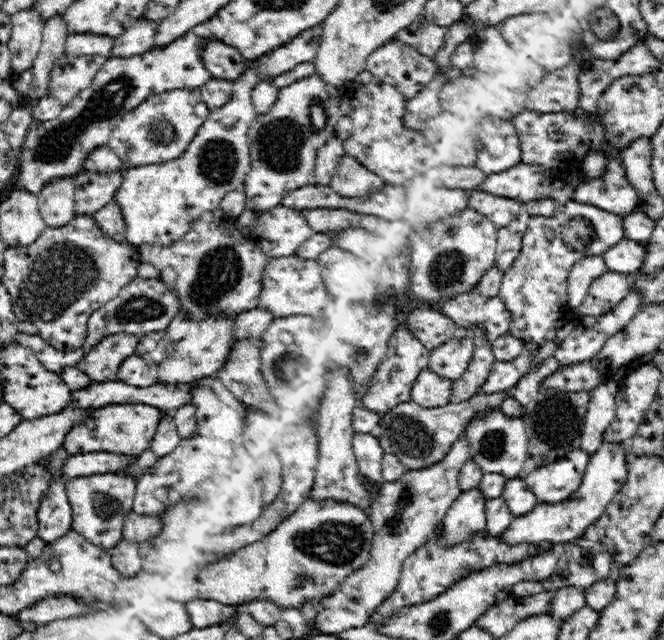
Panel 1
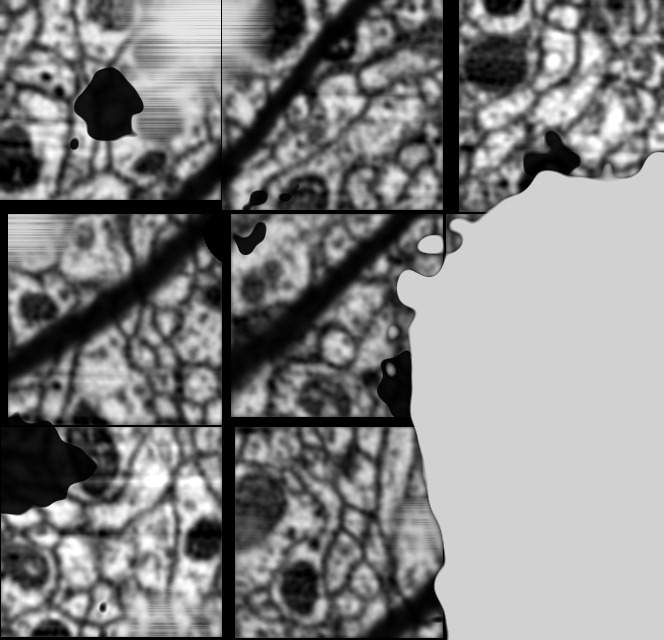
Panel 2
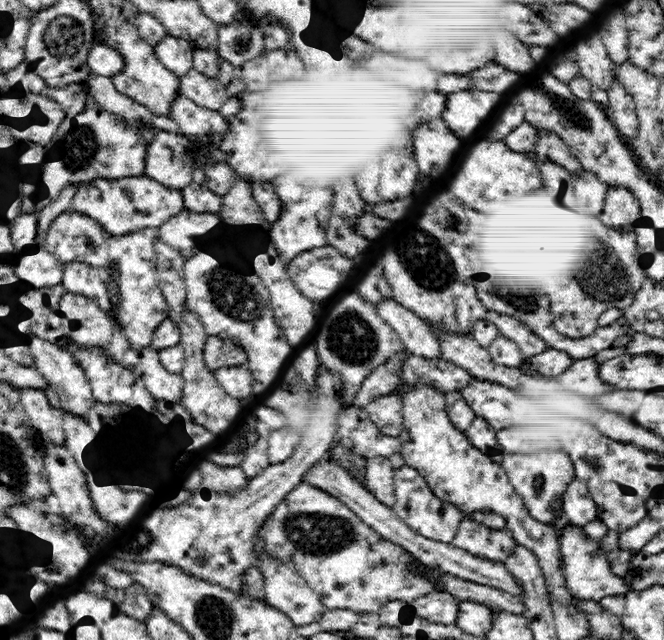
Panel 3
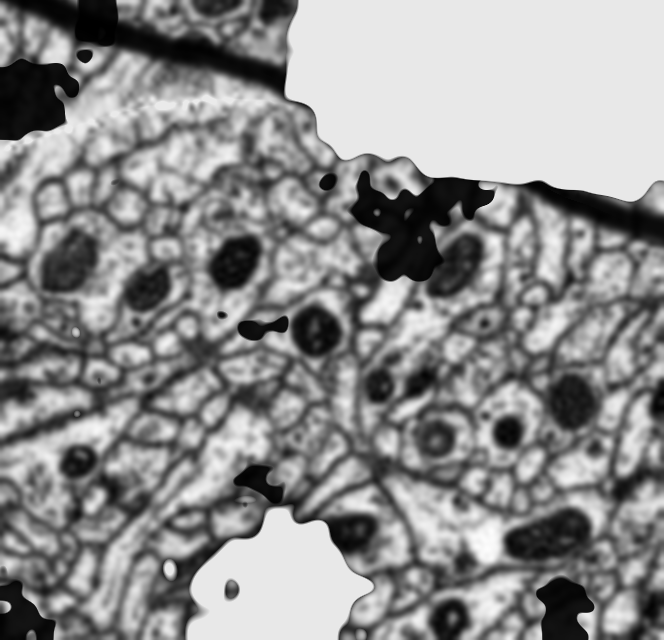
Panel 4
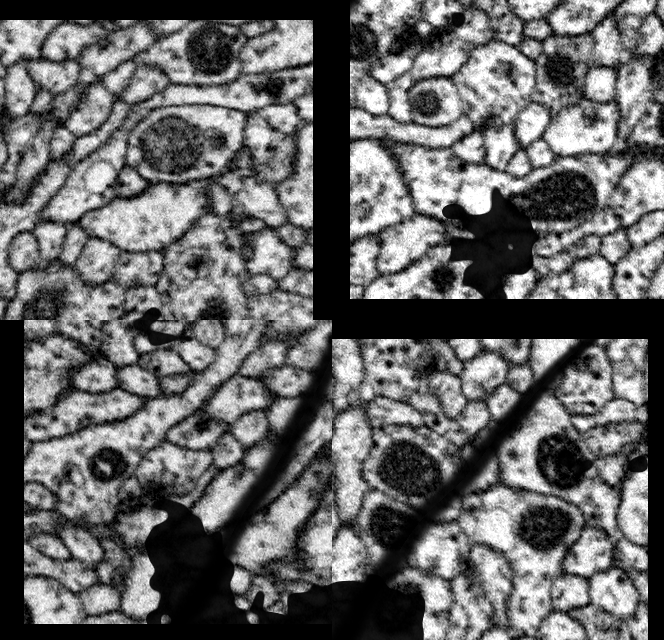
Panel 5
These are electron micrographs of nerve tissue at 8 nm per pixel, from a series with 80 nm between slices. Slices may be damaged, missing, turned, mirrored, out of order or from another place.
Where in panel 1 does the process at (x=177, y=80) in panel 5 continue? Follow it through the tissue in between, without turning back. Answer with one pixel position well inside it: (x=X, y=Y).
(x=223, y=62)

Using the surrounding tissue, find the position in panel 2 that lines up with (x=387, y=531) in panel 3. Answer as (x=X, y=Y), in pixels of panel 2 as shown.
(x=67, y=385)

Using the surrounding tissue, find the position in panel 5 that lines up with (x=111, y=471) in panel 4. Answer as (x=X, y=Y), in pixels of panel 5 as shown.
(x=140, y=477)

